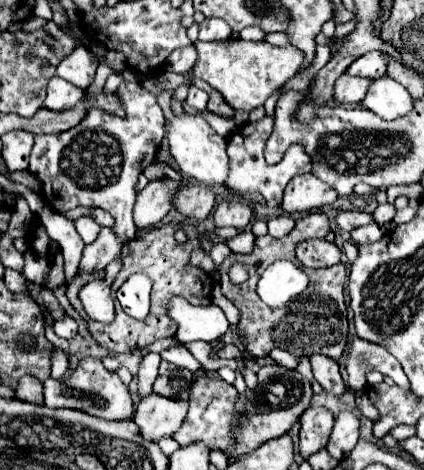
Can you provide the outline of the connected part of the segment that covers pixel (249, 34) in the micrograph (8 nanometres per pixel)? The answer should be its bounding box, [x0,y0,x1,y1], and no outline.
[239,26,265,42]

